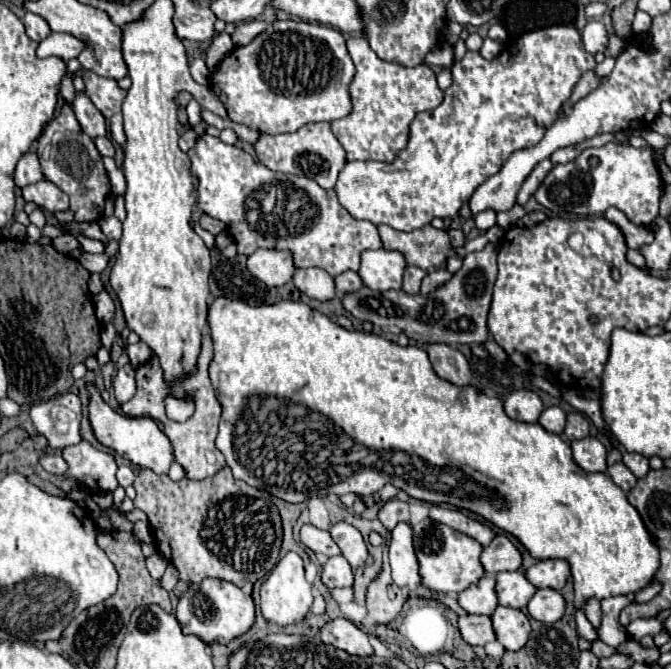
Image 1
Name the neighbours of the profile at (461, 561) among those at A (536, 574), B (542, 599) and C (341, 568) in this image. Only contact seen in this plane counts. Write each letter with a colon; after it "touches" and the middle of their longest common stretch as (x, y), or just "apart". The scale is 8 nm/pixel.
A: apart
B: apart
C: apart

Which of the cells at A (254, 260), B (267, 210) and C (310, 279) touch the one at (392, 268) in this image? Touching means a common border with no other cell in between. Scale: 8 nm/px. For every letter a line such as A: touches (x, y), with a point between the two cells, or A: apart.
A: apart
B: touches (362, 252)
C: apart

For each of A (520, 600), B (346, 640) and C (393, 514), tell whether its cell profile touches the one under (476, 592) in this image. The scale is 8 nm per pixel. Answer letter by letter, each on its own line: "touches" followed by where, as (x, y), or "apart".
A: touches (496, 591)
B: apart
C: apart

